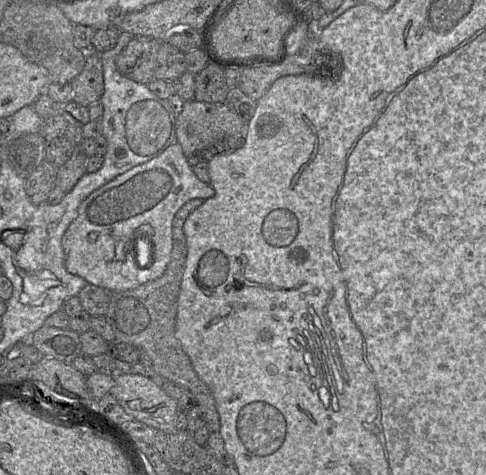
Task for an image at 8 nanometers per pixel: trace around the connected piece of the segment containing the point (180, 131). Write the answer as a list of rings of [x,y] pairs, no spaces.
[[[185,101],[181,113],[176,116],[176,143],[181,146],[186,156],[191,155],[227,136],[244,134],[246,124],[226,103]]]

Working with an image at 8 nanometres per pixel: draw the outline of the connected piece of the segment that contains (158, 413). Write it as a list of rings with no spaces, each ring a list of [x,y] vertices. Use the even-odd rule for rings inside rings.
[[[121,374],[109,392],[133,419],[163,432],[177,432],[178,405],[152,379]]]

